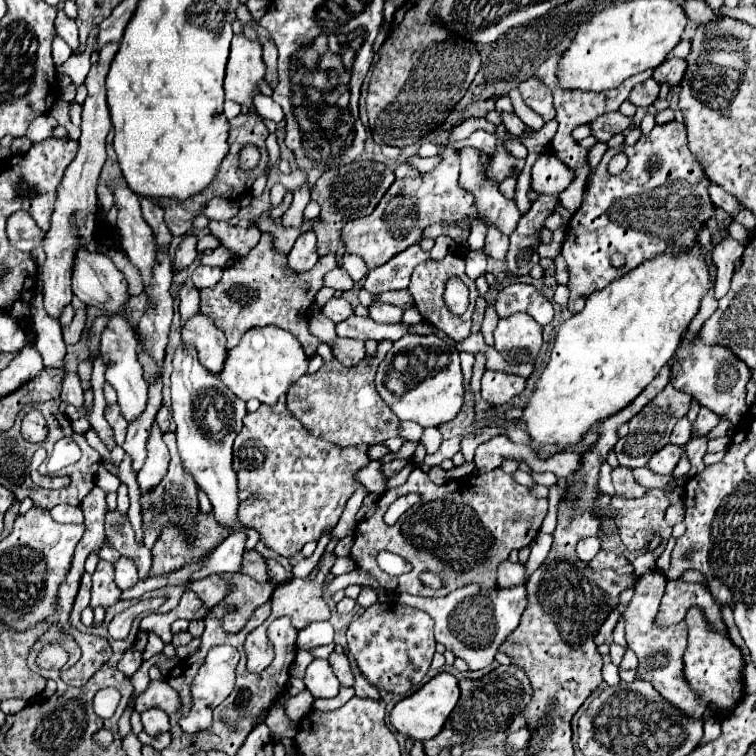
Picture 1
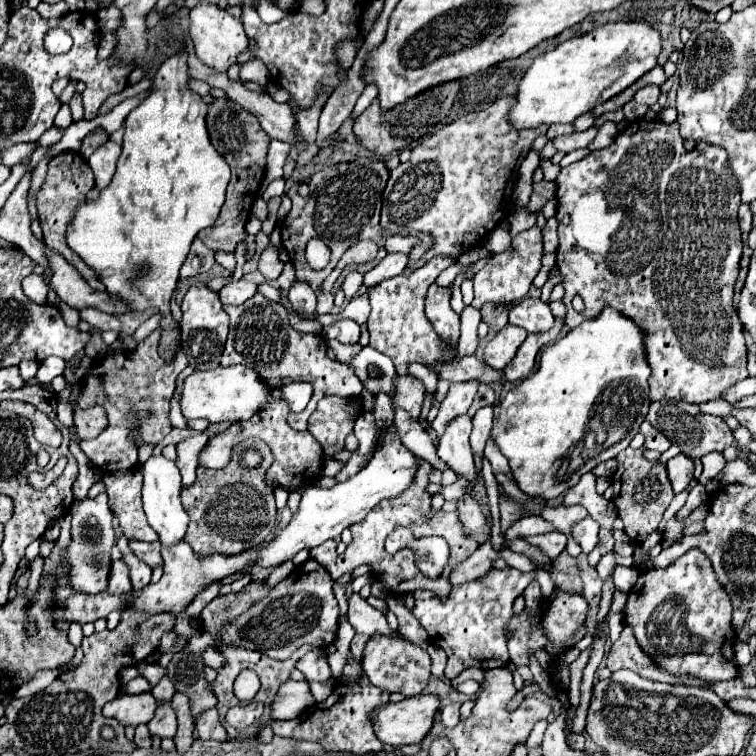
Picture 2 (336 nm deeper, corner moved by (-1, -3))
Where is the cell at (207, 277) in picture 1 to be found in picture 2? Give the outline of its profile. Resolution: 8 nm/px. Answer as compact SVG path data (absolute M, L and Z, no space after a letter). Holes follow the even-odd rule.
M238 279L220 289L220 301L224 305L242 305L256 293L258 293L258 285L246 281L246 279Z

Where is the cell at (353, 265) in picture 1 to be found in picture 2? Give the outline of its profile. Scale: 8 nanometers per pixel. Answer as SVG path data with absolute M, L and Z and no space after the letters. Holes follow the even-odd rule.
M390 253L370 273L364 275L364 285L366 287L374 287L374 285L382 283L384 279L392 279L392 277L400 275L406 269L406 265L408 265L408 255Z

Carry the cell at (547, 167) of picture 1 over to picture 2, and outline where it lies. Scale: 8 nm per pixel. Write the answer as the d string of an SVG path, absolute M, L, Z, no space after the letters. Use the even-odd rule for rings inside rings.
M636 119L626 125L624 131L616 135L612 145L588 153L582 161L572 163L564 167L556 179L556 199L558 199L558 213L556 217L566 217L570 219L568 225L558 227L558 269L564 275L564 305L568 309L566 313L566 325L568 329L576 329L584 319L596 319L604 307L612 307L620 311L624 317L632 319L644 333L644 349L646 349L646 361L652 369L650 375L650 399L652 401L662 401L662 399L676 399L676 401L686 401L686 403L702 403L702 401L714 401L724 393L728 387L732 387L736 381L746 379L746 343L744 343L744 333L742 333L742 323L738 319L738 313L732 305L734 297L734 283L740 271L740 257L742 257L742 233L738 227L738 207L740 207L740 189L738 181L730 169L728 163L728 153L726 149L718 145L710 145L706 141L698 141L692 151L682 151L684 149L684 139L678 131L678 123L662 123L660 119ZM582 297L586 309L584 313L576 313L572 309L572 299Z

